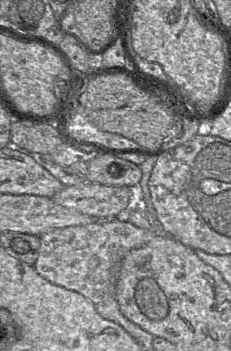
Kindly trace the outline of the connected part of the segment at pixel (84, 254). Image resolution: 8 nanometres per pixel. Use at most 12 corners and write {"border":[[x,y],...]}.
{"border":[[99,220],[42,234],[36,272],[97,305],[164,232]]}

